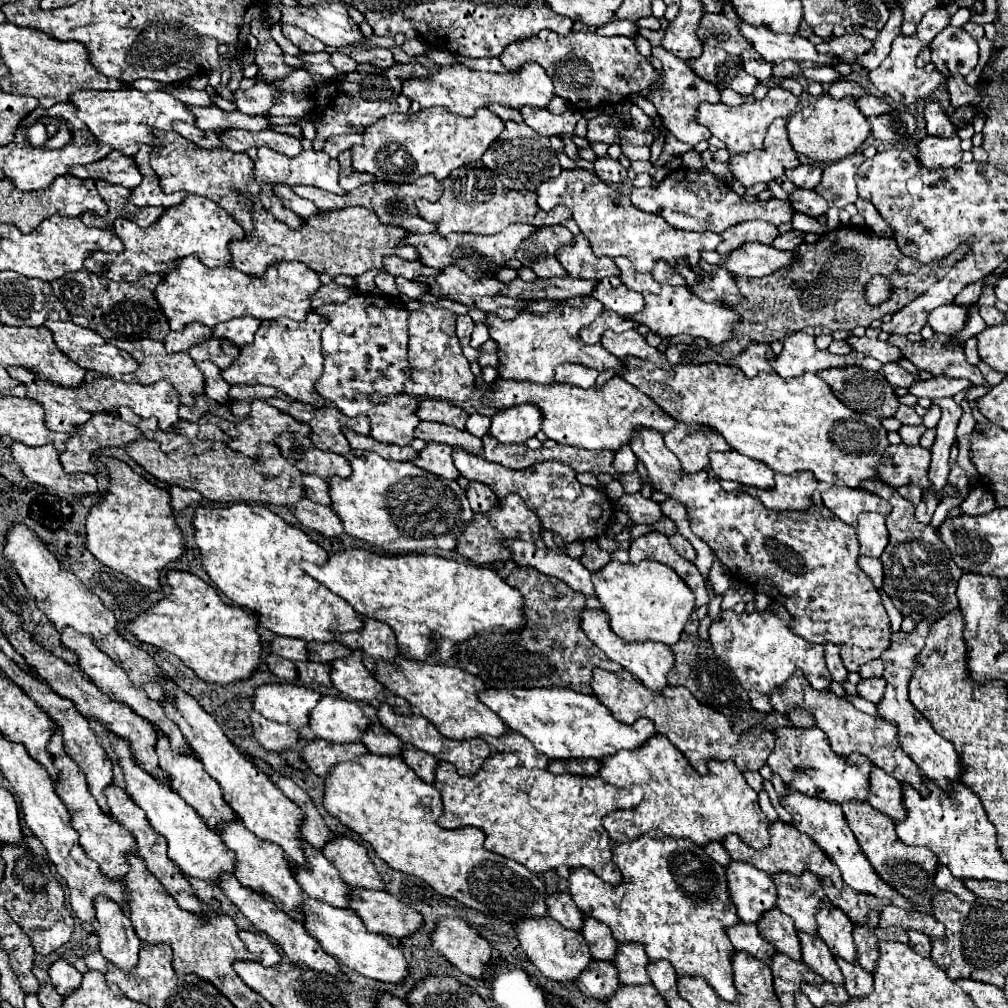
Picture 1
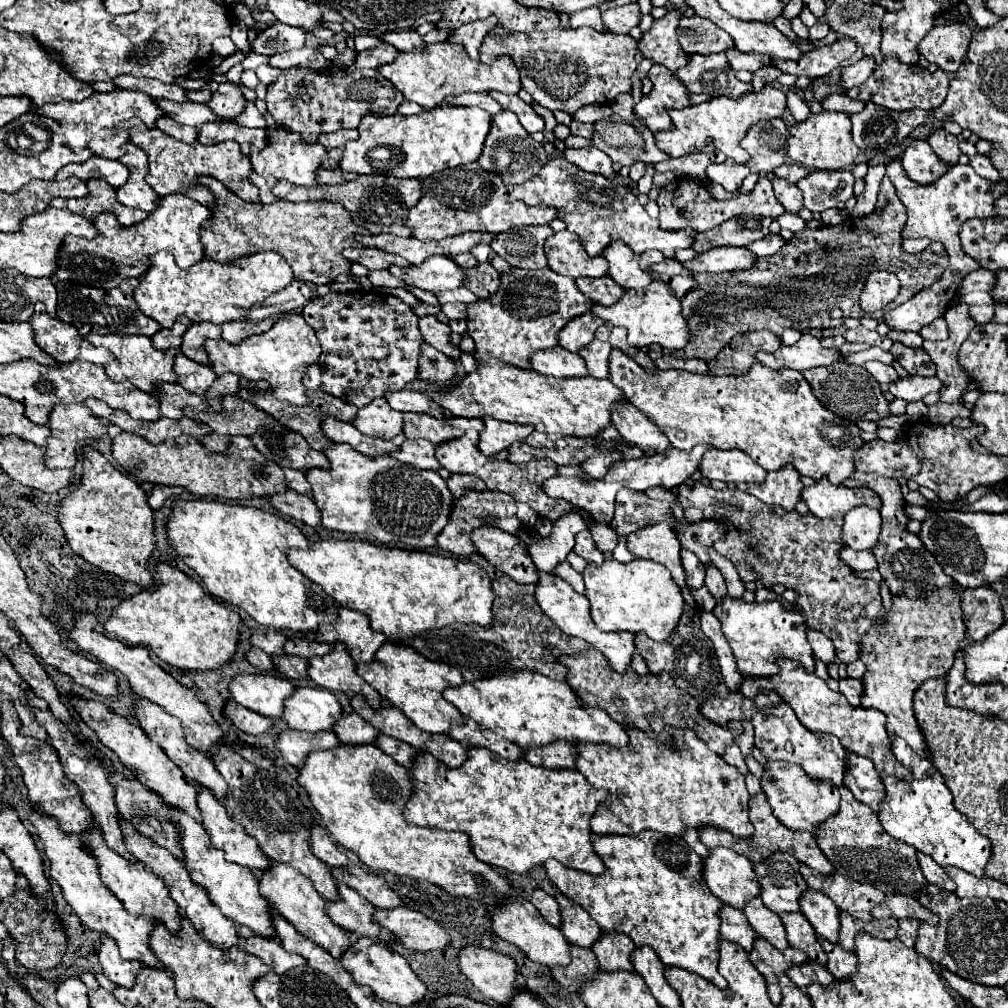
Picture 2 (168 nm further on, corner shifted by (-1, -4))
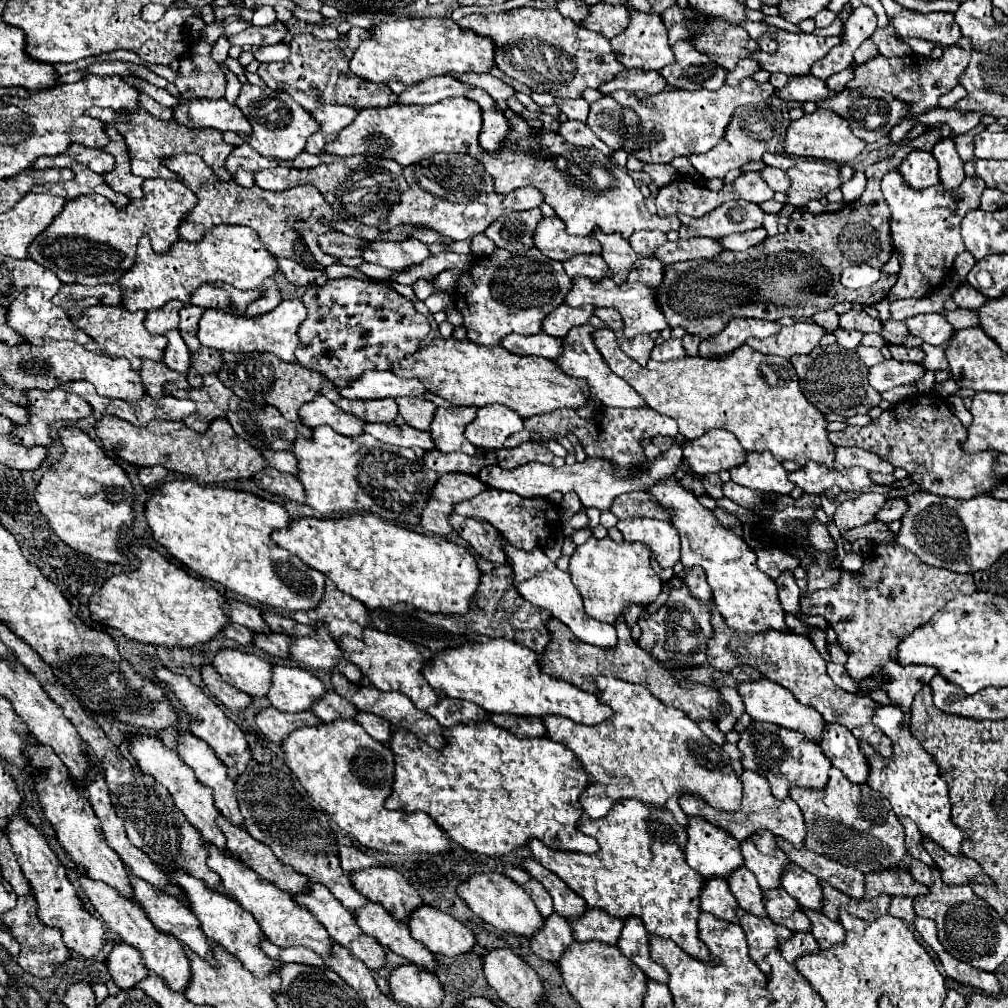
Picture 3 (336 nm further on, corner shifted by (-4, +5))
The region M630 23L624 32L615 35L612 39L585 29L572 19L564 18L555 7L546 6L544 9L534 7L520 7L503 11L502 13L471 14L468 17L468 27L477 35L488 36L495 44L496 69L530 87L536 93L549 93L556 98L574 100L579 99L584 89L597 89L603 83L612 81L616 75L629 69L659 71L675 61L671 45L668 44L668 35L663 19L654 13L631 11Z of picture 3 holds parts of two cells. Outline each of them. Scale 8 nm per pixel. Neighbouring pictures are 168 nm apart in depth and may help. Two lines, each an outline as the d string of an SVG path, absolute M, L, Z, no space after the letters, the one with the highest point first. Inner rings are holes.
M553 6L471 14L468 27L477 35L488 36L494 42L496 69L536 93L549 93L568 100L579 99L584 89L597 89L625 71L612 53L609 39L585 29L572 19L564 18Z
M631 11L630 23L624 32L610 39L612 53L625 70L636 69L645 71L659 71L675 61L671 45L668 44L668 35L663 19L654 13Z

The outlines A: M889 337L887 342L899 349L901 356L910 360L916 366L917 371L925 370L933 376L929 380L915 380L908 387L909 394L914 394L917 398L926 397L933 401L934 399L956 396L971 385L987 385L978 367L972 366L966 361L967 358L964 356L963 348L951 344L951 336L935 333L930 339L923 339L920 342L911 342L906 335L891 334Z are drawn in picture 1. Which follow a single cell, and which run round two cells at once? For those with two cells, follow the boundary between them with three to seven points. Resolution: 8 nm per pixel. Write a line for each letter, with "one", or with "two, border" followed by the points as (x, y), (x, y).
A: two, border (933, 377), (935, 375), (945, 375), (965, 378), (971, 384)

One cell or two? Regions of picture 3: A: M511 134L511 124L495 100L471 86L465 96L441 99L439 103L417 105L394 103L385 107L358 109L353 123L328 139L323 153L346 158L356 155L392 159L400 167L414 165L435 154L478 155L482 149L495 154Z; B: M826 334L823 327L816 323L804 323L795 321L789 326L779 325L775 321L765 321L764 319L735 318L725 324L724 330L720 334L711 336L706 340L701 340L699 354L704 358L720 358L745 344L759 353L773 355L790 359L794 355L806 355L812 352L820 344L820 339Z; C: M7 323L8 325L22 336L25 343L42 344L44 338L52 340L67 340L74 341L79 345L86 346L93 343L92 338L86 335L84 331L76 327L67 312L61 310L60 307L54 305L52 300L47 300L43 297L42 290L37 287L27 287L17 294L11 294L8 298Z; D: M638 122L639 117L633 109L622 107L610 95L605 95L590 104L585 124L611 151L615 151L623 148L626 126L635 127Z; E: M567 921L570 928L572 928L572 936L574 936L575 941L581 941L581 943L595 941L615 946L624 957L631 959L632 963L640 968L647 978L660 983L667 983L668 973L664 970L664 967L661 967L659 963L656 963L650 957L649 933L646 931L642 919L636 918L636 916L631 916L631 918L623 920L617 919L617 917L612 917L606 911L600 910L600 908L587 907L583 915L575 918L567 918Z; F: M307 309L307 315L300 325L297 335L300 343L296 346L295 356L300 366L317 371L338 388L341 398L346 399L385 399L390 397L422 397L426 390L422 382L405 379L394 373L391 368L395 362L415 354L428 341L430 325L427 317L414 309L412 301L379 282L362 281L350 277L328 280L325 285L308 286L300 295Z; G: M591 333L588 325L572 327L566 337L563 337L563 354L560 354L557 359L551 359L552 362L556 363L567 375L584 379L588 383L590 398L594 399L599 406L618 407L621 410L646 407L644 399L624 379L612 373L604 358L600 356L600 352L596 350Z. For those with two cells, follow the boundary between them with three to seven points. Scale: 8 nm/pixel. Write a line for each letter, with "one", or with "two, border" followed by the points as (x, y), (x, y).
A: two, border (464, 96), (473, 100), (480, 109), (481, 126), (478, 142), (482, 148)
B: two, border (783, 326), (775, 334), (765, 338), (760, 339), (750, 336), (745, 343)
C: one
D: one
E: two, border (623, 920), (622, 929), (619, 932), (615, 946)
F: two, border (390, 370), (367, 369), (347, 386), (338, 390)
G: one

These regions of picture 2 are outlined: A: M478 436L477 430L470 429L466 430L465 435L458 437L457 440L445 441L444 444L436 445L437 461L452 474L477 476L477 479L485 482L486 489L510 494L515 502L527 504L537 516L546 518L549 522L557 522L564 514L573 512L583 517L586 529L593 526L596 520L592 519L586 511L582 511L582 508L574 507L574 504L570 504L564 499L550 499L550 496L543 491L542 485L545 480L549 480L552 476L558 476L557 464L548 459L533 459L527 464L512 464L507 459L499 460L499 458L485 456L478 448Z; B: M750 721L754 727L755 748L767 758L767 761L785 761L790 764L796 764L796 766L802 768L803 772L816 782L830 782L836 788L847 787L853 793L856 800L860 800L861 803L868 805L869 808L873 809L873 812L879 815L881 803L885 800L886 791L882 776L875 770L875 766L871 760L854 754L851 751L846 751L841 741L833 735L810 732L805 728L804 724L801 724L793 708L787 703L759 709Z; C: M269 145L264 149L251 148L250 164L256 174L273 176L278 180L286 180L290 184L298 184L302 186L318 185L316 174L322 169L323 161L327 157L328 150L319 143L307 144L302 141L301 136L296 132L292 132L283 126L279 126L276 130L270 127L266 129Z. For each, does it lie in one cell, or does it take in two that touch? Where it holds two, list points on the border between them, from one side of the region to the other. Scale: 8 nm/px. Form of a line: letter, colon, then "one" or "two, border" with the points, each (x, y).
A: one
B: two, border (848, 751), (847, 770), (843, 778), (846, 786)
C: one

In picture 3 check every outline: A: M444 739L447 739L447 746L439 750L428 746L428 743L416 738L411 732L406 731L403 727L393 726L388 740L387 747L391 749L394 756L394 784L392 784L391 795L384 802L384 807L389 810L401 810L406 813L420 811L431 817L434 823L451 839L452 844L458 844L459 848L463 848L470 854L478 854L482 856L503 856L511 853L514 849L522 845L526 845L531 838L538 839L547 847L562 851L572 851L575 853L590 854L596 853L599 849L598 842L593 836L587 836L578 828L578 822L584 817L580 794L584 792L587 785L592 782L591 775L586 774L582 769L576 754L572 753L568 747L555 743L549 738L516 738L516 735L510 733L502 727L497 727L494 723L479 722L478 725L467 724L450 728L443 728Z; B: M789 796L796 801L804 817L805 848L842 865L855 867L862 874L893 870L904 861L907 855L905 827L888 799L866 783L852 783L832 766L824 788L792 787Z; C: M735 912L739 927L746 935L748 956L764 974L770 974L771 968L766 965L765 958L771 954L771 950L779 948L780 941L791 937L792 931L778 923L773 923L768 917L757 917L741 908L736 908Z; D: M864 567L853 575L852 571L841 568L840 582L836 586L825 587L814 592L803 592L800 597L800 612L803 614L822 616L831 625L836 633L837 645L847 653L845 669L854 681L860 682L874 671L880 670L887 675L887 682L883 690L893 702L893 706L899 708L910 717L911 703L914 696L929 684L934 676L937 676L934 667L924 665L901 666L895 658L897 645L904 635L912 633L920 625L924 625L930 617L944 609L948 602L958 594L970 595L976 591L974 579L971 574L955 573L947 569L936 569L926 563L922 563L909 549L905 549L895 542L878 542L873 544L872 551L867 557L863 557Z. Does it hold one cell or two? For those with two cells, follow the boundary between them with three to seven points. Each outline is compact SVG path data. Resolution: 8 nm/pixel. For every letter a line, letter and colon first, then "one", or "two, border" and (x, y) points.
A: one
B: one
C: one
D: one

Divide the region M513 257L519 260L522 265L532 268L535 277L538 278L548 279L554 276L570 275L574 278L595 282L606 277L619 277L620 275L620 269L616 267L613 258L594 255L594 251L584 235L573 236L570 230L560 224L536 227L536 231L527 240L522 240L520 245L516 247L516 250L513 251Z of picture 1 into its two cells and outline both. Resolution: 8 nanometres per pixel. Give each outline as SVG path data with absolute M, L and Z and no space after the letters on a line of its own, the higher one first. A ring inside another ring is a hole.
M560 224L536 227L536 231L516 247L513 257L522 265L532 268L535 277L548 279L567 276L560 262L556 261L556 250L571 245L573 238L570 230Z
M582 234L574 236L571 245L556 250L556 261L560 262L567 275L591 282L620 275L614 259L594 255L588 239Z

